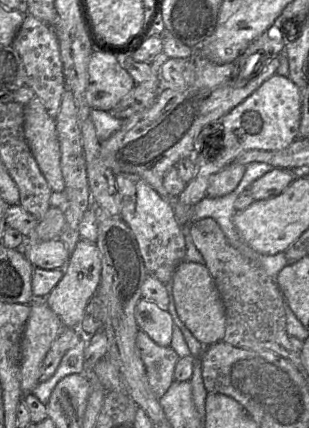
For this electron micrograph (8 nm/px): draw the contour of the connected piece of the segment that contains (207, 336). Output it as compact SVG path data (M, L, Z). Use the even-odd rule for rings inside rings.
M182 261L174 271L171 286L177 315L193 336L205 346L223 340L226 328L225 308L207 267Z

